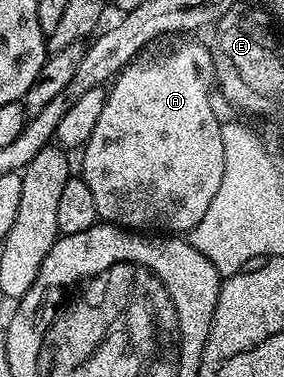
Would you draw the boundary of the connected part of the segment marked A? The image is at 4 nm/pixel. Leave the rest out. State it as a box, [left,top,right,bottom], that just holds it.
[82,41,220,235]

